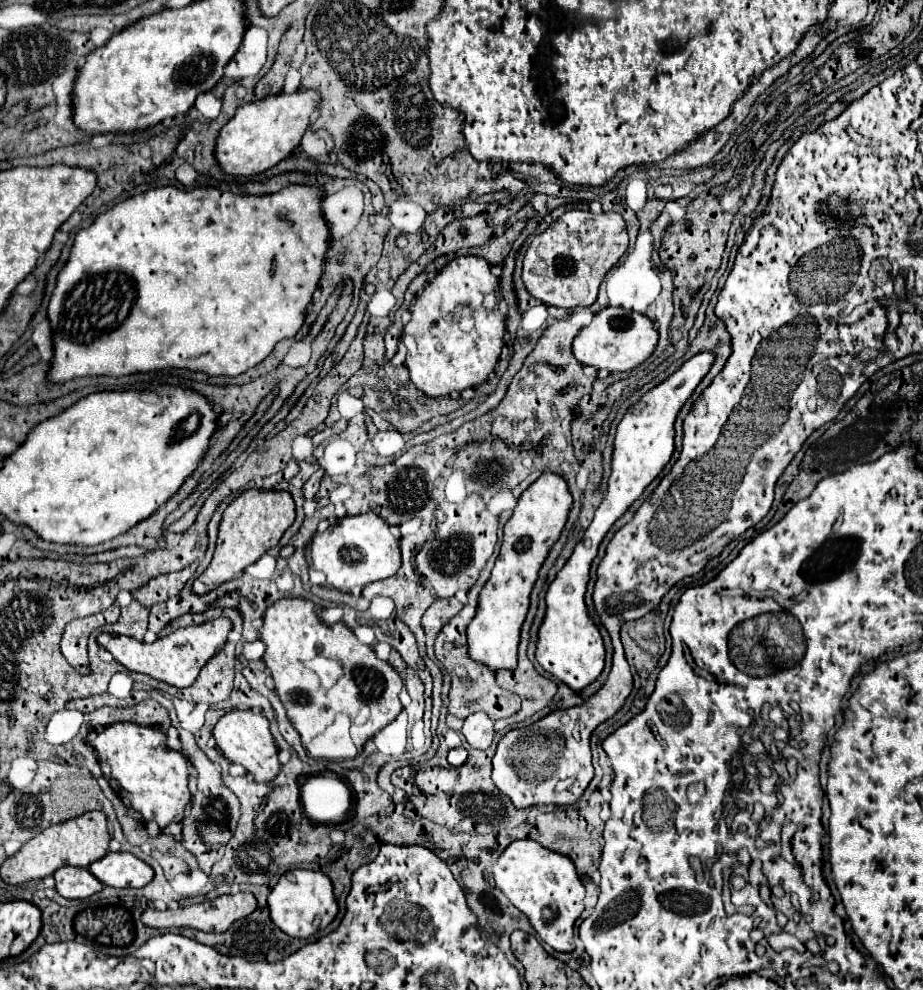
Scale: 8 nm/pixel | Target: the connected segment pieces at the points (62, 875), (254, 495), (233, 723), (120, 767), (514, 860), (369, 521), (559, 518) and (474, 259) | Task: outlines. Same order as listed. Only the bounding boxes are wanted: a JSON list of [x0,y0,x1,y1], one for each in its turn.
[[55,866,103,898],[193,488,295,596],[213,710,279,782],[91,722,191,828],[493,840,585,952],[309,512,401,592],[467,472,573,670],[401,256,505,396]]

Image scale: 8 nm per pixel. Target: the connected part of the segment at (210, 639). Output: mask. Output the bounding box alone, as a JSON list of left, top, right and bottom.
[97,618,231,688]

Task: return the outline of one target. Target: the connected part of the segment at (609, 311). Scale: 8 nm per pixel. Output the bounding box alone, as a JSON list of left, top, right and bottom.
[573,308,657,372]

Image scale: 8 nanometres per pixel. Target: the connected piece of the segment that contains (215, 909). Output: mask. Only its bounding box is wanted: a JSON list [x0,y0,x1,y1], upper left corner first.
[141,892,255,932]

